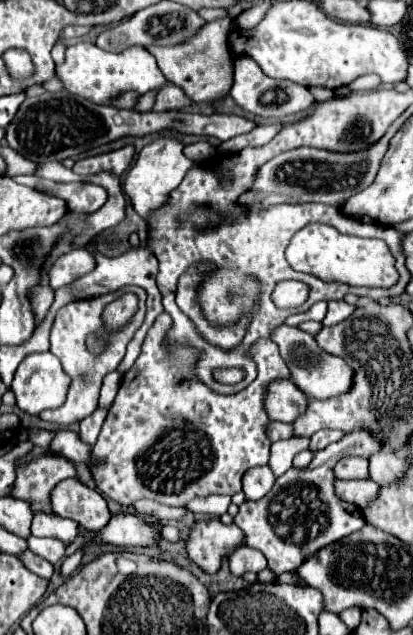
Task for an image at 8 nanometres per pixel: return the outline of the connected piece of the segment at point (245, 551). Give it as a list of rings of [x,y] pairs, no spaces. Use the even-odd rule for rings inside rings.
[[[239,548],[229,558],[229,570],[233,576],[243,576],[245,572],[261,572],[267,568],[263,554],[253,548]]]

